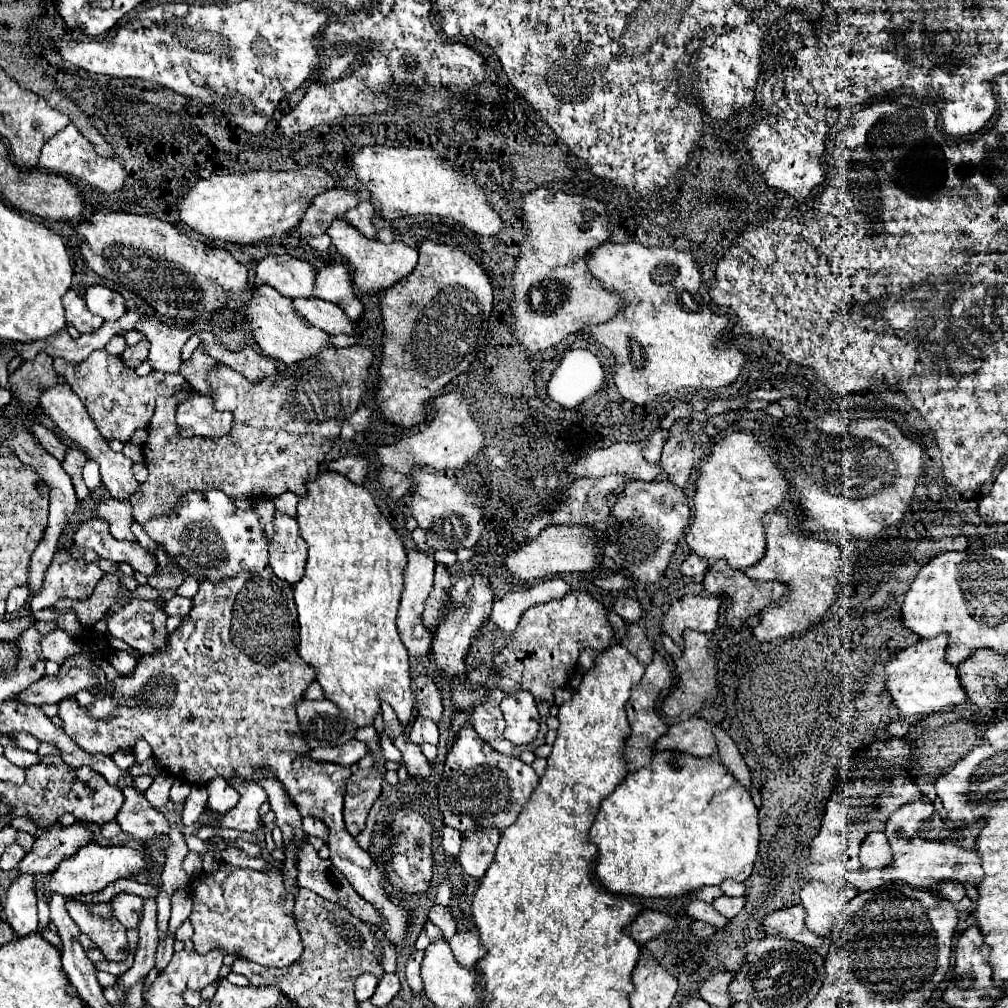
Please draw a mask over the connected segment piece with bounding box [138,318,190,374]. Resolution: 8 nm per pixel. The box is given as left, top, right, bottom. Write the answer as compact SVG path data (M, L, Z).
M146 320L144 324L138 324L138 330L150 340L150 364L154 370L168 372L168 374L178 374L180 372L180 350L190 338L188 330L168 330L168 326L154 320Z

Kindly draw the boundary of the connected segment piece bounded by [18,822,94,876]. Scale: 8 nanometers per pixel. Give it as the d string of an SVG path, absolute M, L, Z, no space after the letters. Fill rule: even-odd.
M76 822L72 826L54 826L40 832L34 848L18 864L18 874L52 874L64 858L72 858L80 846L92 842L94 830L88 822Z

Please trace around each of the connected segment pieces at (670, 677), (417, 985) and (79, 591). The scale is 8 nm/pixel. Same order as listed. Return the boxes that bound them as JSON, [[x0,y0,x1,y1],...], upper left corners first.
[[624,654,674,772],[406,950,424,996],[30,550,104,612]]

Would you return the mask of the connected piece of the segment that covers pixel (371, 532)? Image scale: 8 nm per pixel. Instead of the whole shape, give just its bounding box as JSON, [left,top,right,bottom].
[292,472,414,726]

